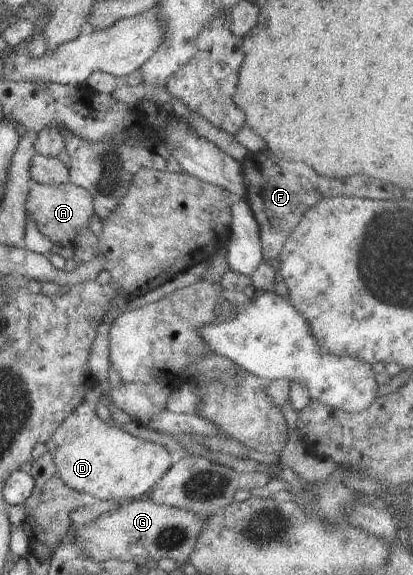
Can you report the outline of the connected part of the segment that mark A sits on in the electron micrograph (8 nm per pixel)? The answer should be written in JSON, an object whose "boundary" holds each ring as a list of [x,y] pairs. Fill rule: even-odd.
{"boundary":[[[30,181],[25,208],[26,214],[29,213],[33,217],[34,225],[53,246],[73,246],[77,233],[81,233],[81,228],[89,229],[89,218],[95,215],[92,196],[85,189],[70,183],[49,185]]]}

